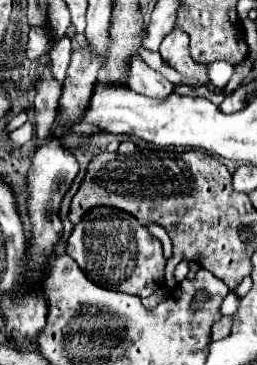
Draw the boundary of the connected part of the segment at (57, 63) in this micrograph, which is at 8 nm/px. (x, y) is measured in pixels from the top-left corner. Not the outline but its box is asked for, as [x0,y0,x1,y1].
[50,37,72,83]

